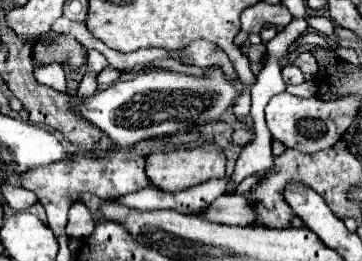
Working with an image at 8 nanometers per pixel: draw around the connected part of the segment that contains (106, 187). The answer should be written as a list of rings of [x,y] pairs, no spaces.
[[[118,151],[114,155],[96,159],[74,155],[74,159],[66,159],[66,163],[54,163],[54,167],[38,167],[38,171],[26,171],[22,179],[26,179],[26,189],[34,191],[44,205],[48,213],[48,227],[56,237],[66,235],[68,211],[72,205],[62,199],[62,191],[82,191],[92,193],[100,199],[118,199],[126,193],[134,193],[150,185],[150,179],[146,175],[146,157],[132,151]]]

